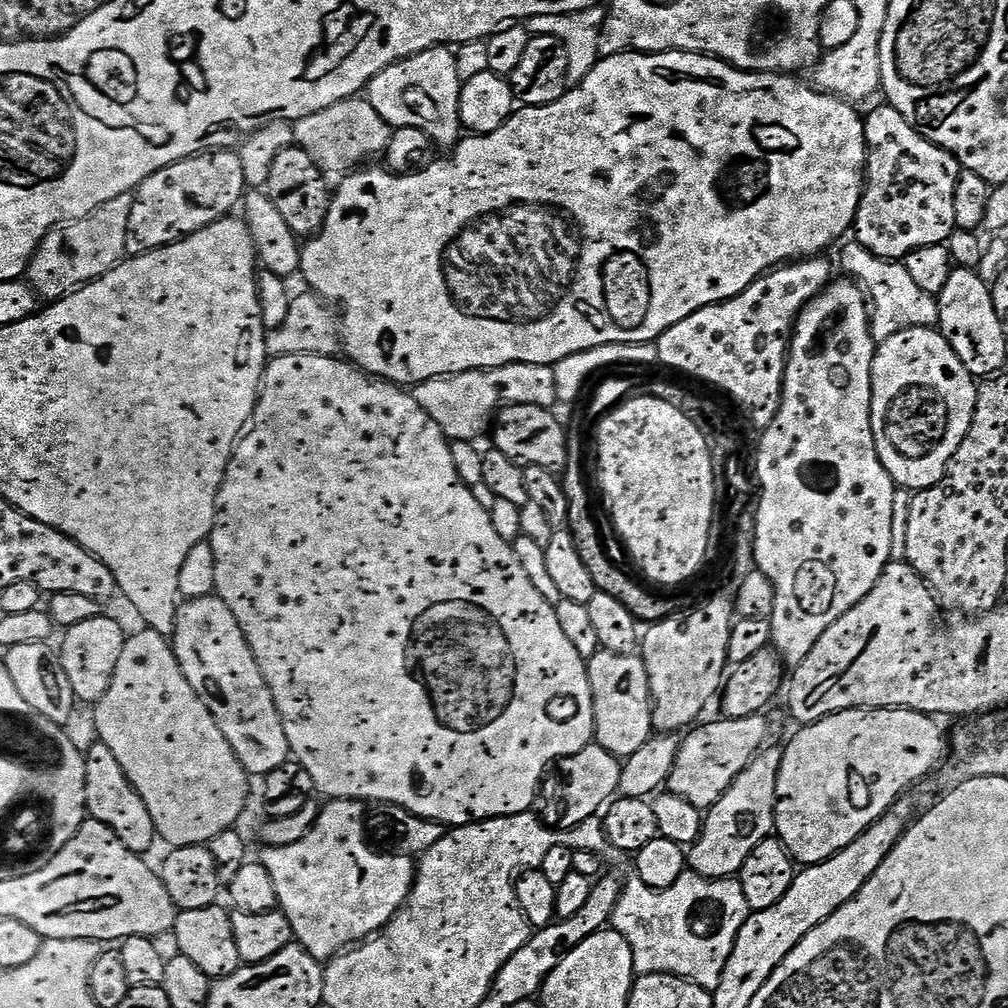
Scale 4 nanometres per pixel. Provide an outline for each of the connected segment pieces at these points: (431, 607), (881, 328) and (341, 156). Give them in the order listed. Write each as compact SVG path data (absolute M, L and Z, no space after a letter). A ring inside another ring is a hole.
M302 354L302 355L301 355L301 356L273 356L273 357L271 357L271 359L269 359L269 361L268 361L268 363L267 363L267 365L266 365L266 367L265 367L265 370L264 370L264 379L263 379L263 380L261 380L261 381L260 381L260 397L259 397L259 398L257 398L257 400L256 400L256 413L255 413L255 414L253 414L253 416L252 416L252 419L251 419L251 421L250 421L250 427L249 427L249 428L248 428L248 429L247 429L247 431L245 431L245 432L244 432L244 433L243 433L243 435L241 435L241 437L240 437L240 439L239 439L239 441L238 441L238 443L237 443L237 446L236 446L236 449L234 449L234 451L232 451L232 457L231 457L231 458L230 458L230 462L229 462L229 463L228 463L228 469L227 469L227 470L226 470L226 474L225 474L225 475L224 475L224 481L223 481L223 482L222 482L222 486L221 486L221 487L220 487L220 489L219 489L219 490L218 490L218 498L217 498L217 499L216 499L216 521L215 521L215 522L214 522L214 526L213 526L213 527L212 527L212 535L211 535L211 537L210 537L210 543L211 543L211 545L212 545L212 549L213 549L213 550L214 550L214 582L215 582L215 583L216 583L216 591L215 591L215 595L217 595L217 596L219 596L219 598L220 598L220 600L221 600L221 601L222 601L222 602L226 602L226 606L230 606L230 614L234 614L234 618L238 618L238 626L242 626L242 634L243 634L243 635L244 635L244 637L245 637L245 638L246 638L246 642L247 642L247 643L248 643L248 645L249 645L249 646L250 646L250 650L251 650L251 651L252 651L252 653L253 653L253 654L254 654L254 662L258 662L258 670L262 670L262 678L266 678L266 686L270 686L270 694L274 694L274 706L278 706L278 714L279 714L279 715L280 715L280 717L281 717L281 718L282 718L282 730L286 730L286 742L287 742L287 743L288 743L288 751L289 751L289 753L291 753L291 755L292 755L292 756L293 756L293 757L295 757L295 759L296 759L296 760L297 760L297 761L298 761L298 762L299 762L299 763L300 763L300 764L301 764L301 766L302 766L302 767L304 767L304 768L305 768L305 769L306 769L306 770L307 770L307 771L308 771L308 772L309 772L309 774L310 774L310 778L314 778L314 786L315 786L315 787L316 787L316 792L317 792L317 793L319 793L319 795L320 795L320 796L321 796L321 797L324 797L324 798L327 798L327 799L328 799L328 800L358 800L358 801L361 801L361 802L369 802L369 801L368 801L368 800L372 800L372 801L371 801L371 803L372 803L372 804L373 804L373 805L377 805L377 804L393 804L393 805L394 805L394 806L398 806L398 807L399 807L399 808L404 808L404 809L405 809L405 810L407 810L407 811L408 811L408 812L409 812L409 813L410 813L410 814L414 814L414 815L415 815L415 816L421 816L421 817L422 817L422 818L426 818L426 819L427 819L427 820L437 820L437 821L438 821L438 822L439 822L439 824L443 824L443 825L445 825L445 826L451 826L451 827L452 827L452 828L461 828L461 827L462 827L462 825L464 825L464 824L477 824L477 822L478 822L478 821L480 821L480 820L489 820L489 819L490 819L490 818L502 818L502 817L503 817L503 816L513 816L513 815L514 815L514 814L522 814L522 813L523 813L523 812L527 812L527 811L529 811L529 809L531 809L531 808L532 808L532 807L533 807L533 806L532 806L532 805L531 805L531 804L532 804L532 803L534 803L534 802L535 802L535 800L536 800L536 791L538 791L538 790L539 790L539 788L540 788L540 779L542 779L542 778L543 778L543 776L544 776L544 771L546 771L546 770L547 770L547 768L548 768L548 767L550 767L550 766L551 766L551 764L552 764L552 763L553 763L553 764L552 764L552 767L553 767L553 765L555 765L555 764L556 764L556 763L557 763L557 762L559 762L559 761L561 761L561 760L563 760L563 759L564 759L564 757L565 757L565 756L569 756L569 755L570 755L570 754L578 754L578 750L582 750L582 749L583 749L583 748L584 748L584 747L586 747L586 745L588 745L588 744L591 744L591 743L593 743L593 740L594 740L594 737L595 737L595 735L596 735L596 731L595 731L595 730L594 730L594 702L593 702L593 701L592 701L592 691L591 691L591 690L590 690L590 682L589 682L589 681L588 681L588 665L587 665L587 663L586 663L586 661L584 661L584 660L583 660L583 658L582 658L582 657L581 657L581 656L580 656L580 655L579 655L579 654L578 654L578 650L574 650L574 645L572 645L572 643L570 643L570 641L568 641L568 639L566 639L566 633L564 633L564 632L563 632L563 630L562 630L562 626L561 626L561 624L560 624L560 623L559 623L559 622L558 622L558 614L557 614L557 613L556 613L556 610L555 610L555 607L554 607L554 606L553 606L553 605L552 605L552 604L551 604L551 603L550 603L550 602L546 602L546 598L542 598L542 594L538 594L538 589L537 589L537 588L536 588L536 587L534 587L534 585L533 585L533 584L532 584L532 583L531 583L531 582L530 582L530 578L526 578L526 574L525 574L525 572L523 572L523 571L522 571L522 566L521 566L521 565L520 565L520 563L519 563L519 562L518 562L518 558L517 558L517 557L516 557L516 555L515 555L515 554L514 554L514 550L513 550L513 549L512 549L512 546L511 546L511 543L509 543L509 541L506 541L506 540L503 540L503 539L502 539L502 538L498 538L498 533L497 533L497 532L495 532L495 531L494 531L494 522L490 522L490 514L489 514L489 513L488 513L488 509L487 509L487 508L483 508L483 507L482 507L482 506L478 506L478 498L474 498L474 494L473 494L473 493L472 493L472 489L470 489L470 488L468 488L468 487L466 487L466 486L465 486L465 484L464 484L464 483L463 483L463 482L462 482L462 478L458 478L458 470L454 470L454 458L450 458L450 450L451 450L451 449L452 449L452 446L451 446L451 443L450 443L450 441L449 441L449 439L448 439L448 437L447 437L447 436L445 436L445 434L444 434L444 431L442 431L442 429L441 429L441 428L440 428L440 427L439 427L439 426L438 426L438 422L434 422L434 418L430 418L430 414L426 414L426 410L422 410L422 406L418 406L418 402L417 402L417 401L416 401L416 399L414 399L414 398L413 398L413 397L412 397L412 394L411 394L411 391L408 391L408 390L405 390L405 389L404 389L404 388L403 388L403 387L401 387L401 385L399 385L399 384L391 384L391 382L389 382L389 380L380 380L380 379L379 379L379 378L377 378L377 376L369 376L369 375L368 375L368 373L366 373L366 372L364 372L364 371L362 371L362 370L361 370L361 369L360 369L360 368L357 368L357 367L356 367L356 365L355 365L355 364L353 364L353 363L351 363L351 362L349 362L349 361L348 361L348 360L347 360L347 359L344 359L344 358L337 358L337 357L336 357L336 356L311 356L311 355L310 355L310 354ZM556 703L560 703L560 704L564 704L564 703L568 703L568 704L569 704L569 708L556 708L556 709L554 709L554 710L553 710L553 712L552 712L552 707L554 707L554 706L555 706L555 704L556 704Z
M848 242L840 252L840 264L844 267L843 275L856 281L864 290L870 305L868 325L873 340L879 342L894 338L902 330L911 328L936 328L938 324L937 297L926 294L915 282L903 262L883 260L861 244Z
M353 98L334 102L334 106L326 106L326 110L318 110L318 114L310 114L306 118L295 121L291 125L295 147L306 150L310 158L314 158L316 167L325 177L343 178L349 172L355 172L371 156L379 157L386 150L394 129L390 127L370 106L367 98Z

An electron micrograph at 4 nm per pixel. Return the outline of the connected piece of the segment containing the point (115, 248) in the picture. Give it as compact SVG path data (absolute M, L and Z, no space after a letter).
M131 195L119 196L98 206L98 210L86 214L86 218L51 228L37 246L26 269L26 279L37 296L48 302L58 301L91 280L97 280L125 259L126 221L131 205Z

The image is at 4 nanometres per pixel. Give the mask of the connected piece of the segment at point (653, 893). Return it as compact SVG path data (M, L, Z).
M685 870L678 878L678 882L674 882L674 886L666 886L666 890L654 890L646 886L642 878L632 874L629 875L628 881L623 881L620 889L620 901L614 917L614 931L622 934L626 942L630 942L630 950L634 954L634 966L639 975L681 976L683 980L691 980L693 984L702 986L712 993L722 978L722 970L730 958L730 950L734 950L738 930L742 930L749 915L746 894L742 894L739 879L708 880L694 871Z

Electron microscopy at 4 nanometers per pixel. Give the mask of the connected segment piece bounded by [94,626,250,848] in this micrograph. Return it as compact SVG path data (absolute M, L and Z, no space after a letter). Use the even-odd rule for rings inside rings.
M147 626L141 627L141 629L141 632L136 632L133 636L131 633L125 639L122 658L118 658L118 670L114 670L110 688L106 690L104 697L97 700L94 705L96 732L100 735L97 737L99 743L110 746L114 758L118 758L118 766L122 766L122 774L126 774L126 778L130 778L130 786L134 786L134 790L138 790L142 802L146 802L146 810L150 810L150 818L154 818L156 835L163 843L165 840L168 846L177 848L191 844L207 845L208 840L214 838L214 834L222 834L222 830L237 827L236 819L243 814L244 807L248 804L250 777L242 766L242 762L238 762L230 742L226 742L226 734L222 734L222 730L218 730L218 722L214 722L214 714L210 714L206 702L202 702L202 698L198 698L194 686L190 686L190 682L186 682L186 674L182 674L182 666L178 666L178 658L174 654L169 637L158 634Z

